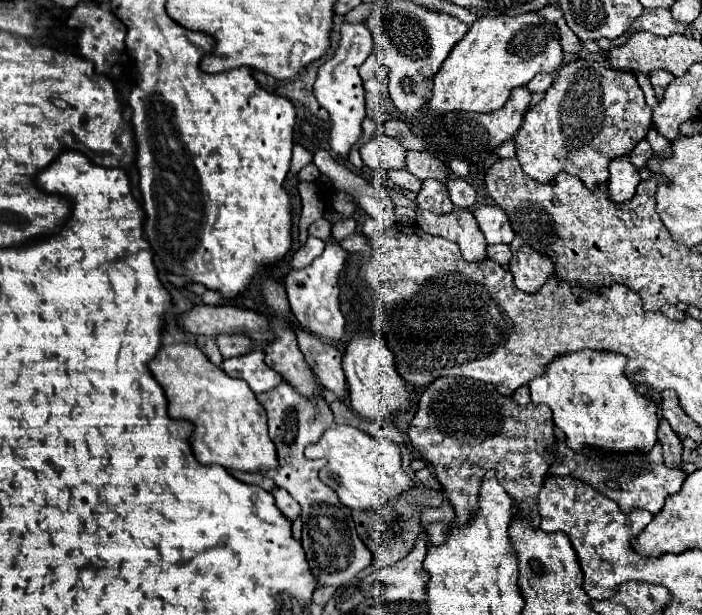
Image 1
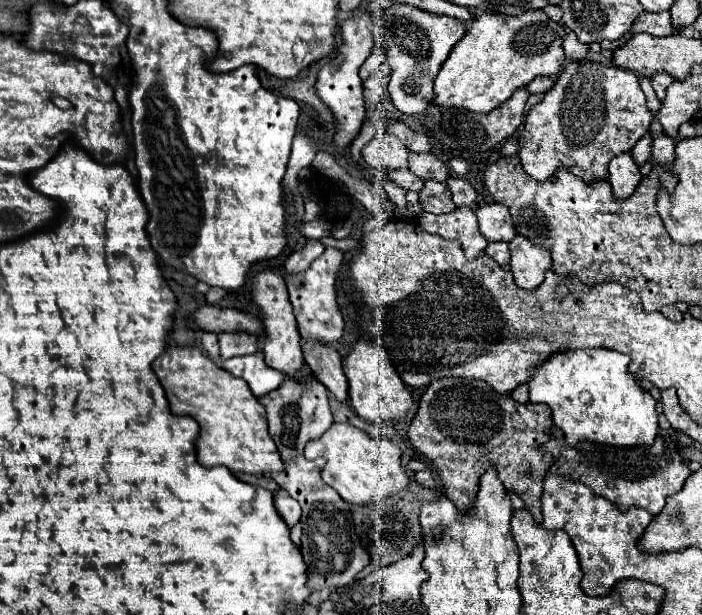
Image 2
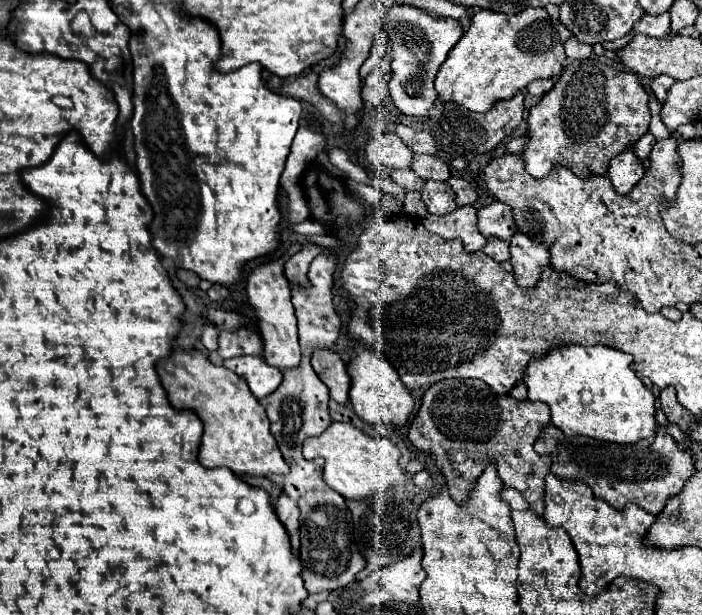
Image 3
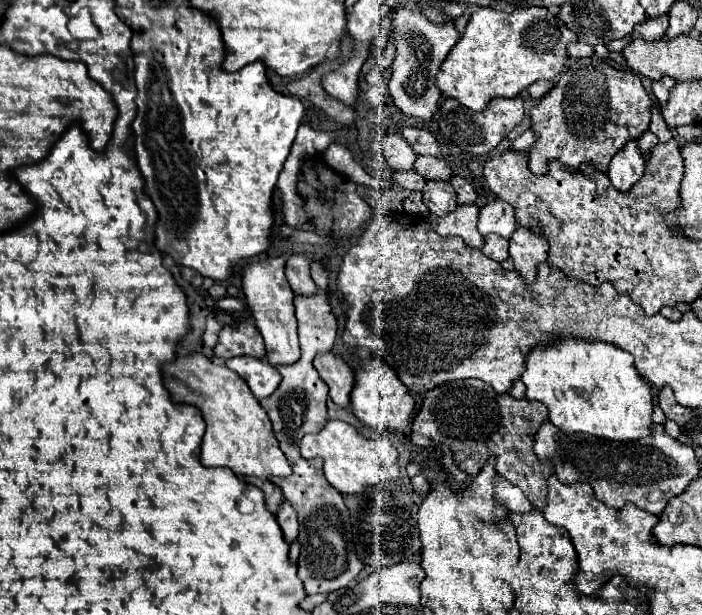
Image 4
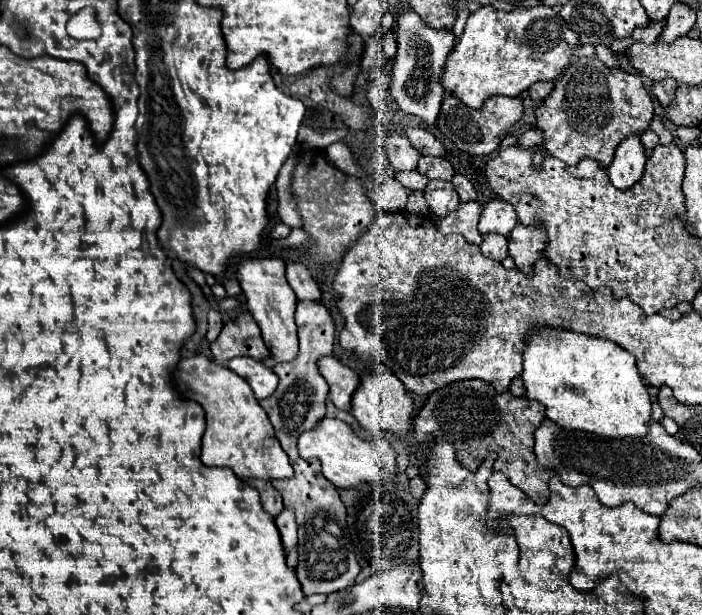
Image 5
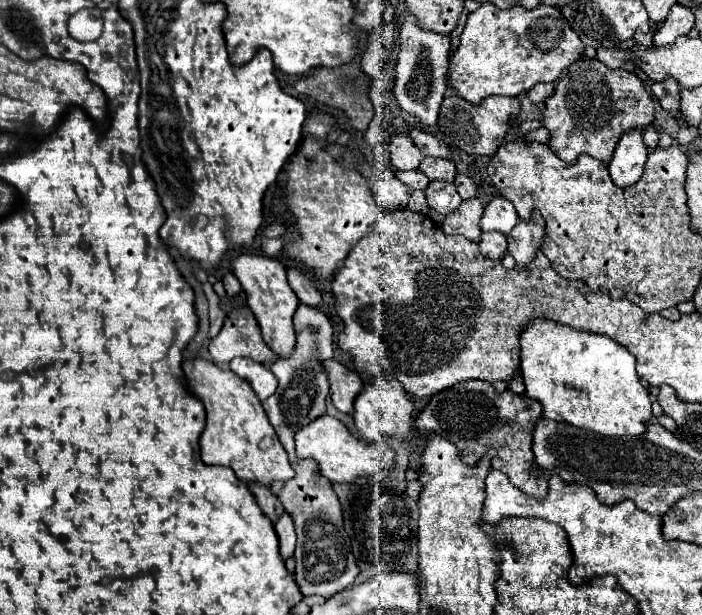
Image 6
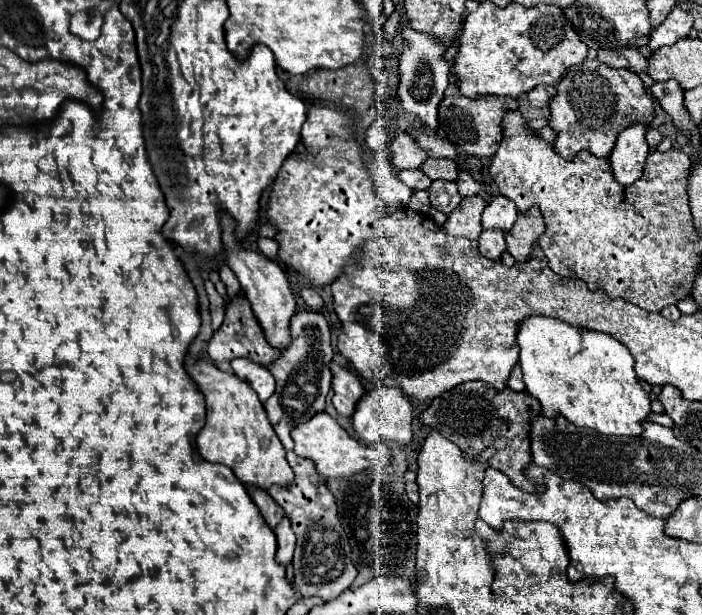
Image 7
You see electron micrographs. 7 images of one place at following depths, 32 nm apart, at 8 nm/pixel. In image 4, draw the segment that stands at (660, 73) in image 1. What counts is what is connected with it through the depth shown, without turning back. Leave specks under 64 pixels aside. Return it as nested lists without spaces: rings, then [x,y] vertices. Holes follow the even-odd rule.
[[[664,76],[664,80],[654,80],[654,82],[652,82],[652,92],[654,92],[654,96],[658,98],[660,106],[668,102],[668,96],[670,96],[670,90],[674,88],[674,84],[676,84],[676,80],[666,78],[666,76]]]

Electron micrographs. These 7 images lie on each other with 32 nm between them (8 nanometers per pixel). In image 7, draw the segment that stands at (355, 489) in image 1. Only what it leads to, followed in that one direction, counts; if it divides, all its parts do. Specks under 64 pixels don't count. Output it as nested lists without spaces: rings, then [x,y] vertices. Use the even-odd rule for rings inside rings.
[[[320,412],[318,416],[314,416],[312,420],[300,424],[294,432],[292,438],[296,442],[294,452],[302,458],[314,460],[318,472],[324,478],[350,478],[362,470],[382,470],[390,464],[392,460],[392,450],[384,444],[364,444],[358,442],[356,438],[352,438],[332,416],[328,416],[326,412]]]

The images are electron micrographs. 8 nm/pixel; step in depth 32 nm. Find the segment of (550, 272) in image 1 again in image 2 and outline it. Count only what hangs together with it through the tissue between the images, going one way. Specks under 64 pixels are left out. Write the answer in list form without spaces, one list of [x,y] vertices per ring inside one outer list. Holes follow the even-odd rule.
[[[516,234],[510,242],[510,250],[510,270],[516,286],[522,290],[536,290],[544,282],[544,274],[552,270],[550,254],[534,244],[528,244],[528,240],[524,240],[520,234]]]

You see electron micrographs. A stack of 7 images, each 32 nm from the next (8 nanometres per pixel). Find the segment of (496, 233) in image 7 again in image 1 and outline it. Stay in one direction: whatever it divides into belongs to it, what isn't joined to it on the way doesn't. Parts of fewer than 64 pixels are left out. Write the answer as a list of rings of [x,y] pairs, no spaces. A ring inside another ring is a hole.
[[[492,244],[492,246],[488,246],[488,258],[498,262],[500,266],[506,266],[510,262],[510,256],[512,256],[512,252],[510,252],[510,248],[506,244]]]

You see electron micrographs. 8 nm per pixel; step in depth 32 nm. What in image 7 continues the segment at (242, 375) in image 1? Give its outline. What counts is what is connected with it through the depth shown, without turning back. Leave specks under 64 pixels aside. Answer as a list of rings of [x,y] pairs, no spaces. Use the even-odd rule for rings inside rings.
[[[234,358],[230,362],[230,366],[232,366],[232,370],[234,370],[234,374],[238,378],[246,380],[254,388],[260,402],[268,400],[274,394],[276,380],[272,378],[272,374],[270,374],[270,370],[266,366],[260,366],[256,362],[248,360],[248,358]]]

